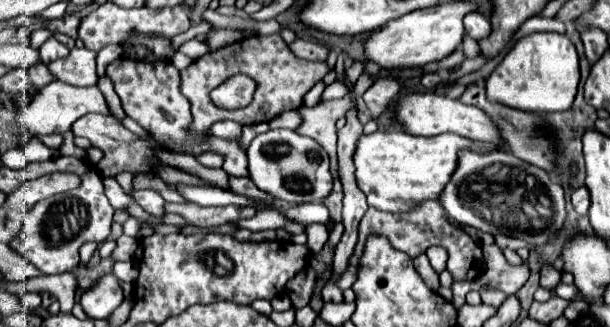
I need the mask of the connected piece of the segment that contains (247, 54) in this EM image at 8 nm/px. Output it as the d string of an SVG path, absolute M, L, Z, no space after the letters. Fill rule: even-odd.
M279 34L271 36L247 36L243 40L237 40L221 50L207 52L205 56L197 58L180 71L180 90L182 94L191 102L191 114L193 114L193 130L199 134L207 134L207 128L217 122L217 120L237 120L237 122L269 122L275 116L287 112L287 110L297 110L303 106L303 96L319 82L323 76L329 72L325 62L309 62L293 56L291 48ZM233 74L249 74L257 82L255 98L247 108L239 110L223 110L217 108L209 94L213 88L223 84L229 76Z

